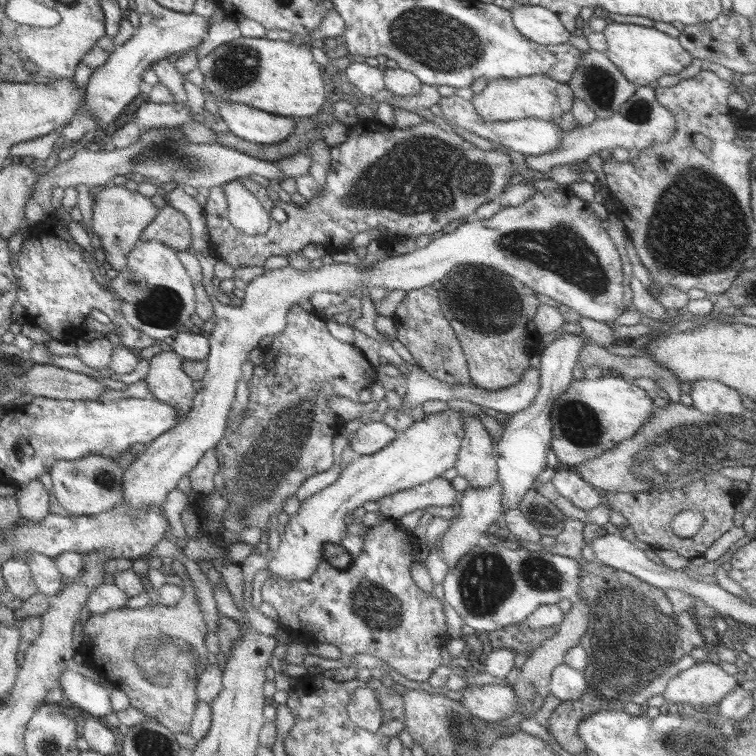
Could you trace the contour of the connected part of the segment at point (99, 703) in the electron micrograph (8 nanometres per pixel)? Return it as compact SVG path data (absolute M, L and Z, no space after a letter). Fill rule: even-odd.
M74 667L64 673L60 687L64 690L65 703L85 715L99 719L115 712L110 690L78 673Z

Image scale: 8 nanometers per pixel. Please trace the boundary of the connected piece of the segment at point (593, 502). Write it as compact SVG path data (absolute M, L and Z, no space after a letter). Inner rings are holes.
M557 471L550 481L560 496L582 510L592 510L605 500L602 492L594 489L573 471Z

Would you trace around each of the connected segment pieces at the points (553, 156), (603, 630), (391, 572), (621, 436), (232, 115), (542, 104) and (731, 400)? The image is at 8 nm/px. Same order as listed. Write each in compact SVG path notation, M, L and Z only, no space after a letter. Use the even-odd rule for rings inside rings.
M650 85L637 87L636 92L610 118L596 119L586 126L578 126L564 132L561 143L553 151L540 156L525 156L526 166L534 172L548 174L554 166L573 165L586 160L592 154L610 152L615 148L644 150L670 140L677 127L675 116L660 104L655 89Z
M565 517L563 520L563 530L557 535L556 543L552 544L550 547L549 553L553 553L554 555L564 556L564 557L572 557L576 562L579 564L580 569L580 582L579 582L579 591L578 596L589 606L589 617L588 617L588 628L586 632L582 635L579 644L582 645L582 648L585 648L585 651L588 653L588 664L586 670L583 672L586 675L586 683L588 683L588 688L586 688L586 692L584 692L584 696L577 698L573 701L562 701L556 709L550 715L550 719L548 721L548 729L553 742L556 742L558 746L561 746L566 750L566 752L570 752L570 754L577 755L577 754L585 754L587 748L586 745L580 740L578 727L579 724L587 717L590 716L591 713L600 712L601 710L612 710L614 706L618 704L618 702L629 702L630 700L638 705L644 704L648 698L650 698L650 694L647 691L647 687L654 680L654 678L658 678L658 676L662 675L665 672L668 666L673 666L677 664L677 662L682 658L682 656L690 655L692 650L695 648L703 648L704 646L704 637L698 631L698 626L696 621L693 620L692 612L684 611L683 613L677 615L674 613L672 609L672 603L670 600L664 595L661 589L654 588L650 586L647 582L632 576L630 573L622 572L618 569L612 568L611 566L601 564L600 562L587 562L582 558L582 549L585 547L584 544L584 536L583 536L583 528L585 527L584 524L578 522L578 519L572 520L571 518Z
M388 518L385 521L377 524L376 526L370 527L366 531L364 538L363 548L356 558L352 559L349 565L346 568L336 568L333 565L330 565L325 559L322 559L318 563L318 568L316 572L306 580L282 580L281 578L270 578L268 577L264 585L262 586L262 598L264 602L272 605L272 608L275 608L278 616L278 623L280 628L282 628L286 633L291 633L294 636L298 634L306 634L306 636L312 636L316 638L320 643L334 644L338 646L341 650L341 654L346 657L351 657L356 654L371 654L376 656L378 660L386 662L390 668L393 668L398 674L402 674L408 678L408 680L414 680L414 682L426 682L432 673L443 664L442 661L442 646L446 641L450 639L450 636L446 634L446 616L444 615L444 608L442 607L443 602L440 601L434 595L434 593L425 592L420 589L414 580L410 576L410 568L415 561L422 562L418 558L418 545L419 541L414 538L411 531L402 526L399 519ZM409 548L412 549L411 553L408 554L406 550Z
M608 373L607 376L588 380L573 379L566 392L554 399L551 412L551 449L559 462L578 467L578 465L614 449L634 437L654 415L655 404L644 389L629 384L624 376Z
M220 102L218 106L230 131L254 144L278 144L295 129L295 119L262 112L247 104Z
M536 75L518 79L497 79L486 82L484 90L471 99L475 111L488 122L508 122L522 118L539 118L564 123L573 105L572 89L568 83L558 83L549 77Z
M697 380L690 384L692 407L709 416L740 416L744 406L738 392L714 380Z

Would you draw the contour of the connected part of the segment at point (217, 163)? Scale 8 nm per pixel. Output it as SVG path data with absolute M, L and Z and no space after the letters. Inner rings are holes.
M154 127L144 131L141 139L132 146L116 148L113 151L92 151L85 148L83 151L76 152L70 160L59 161L53 169L44 170L33 199L43 207L46 215L54 214L57 209L52 204L52 196L56 188L63 188L71 193L76 186L82 184L88 187L106 187L116 176L130 177L133 173L146 176L157 184L177 182L180 186L193 186L201 192L207 192L216 185L224 186L233 180L245 179L250 174L259 174L268 180L276 178L281 181L286 177L281 173L277 163L278 161L252 158L245 152L220 143L198 144L187 137L183 127Z

